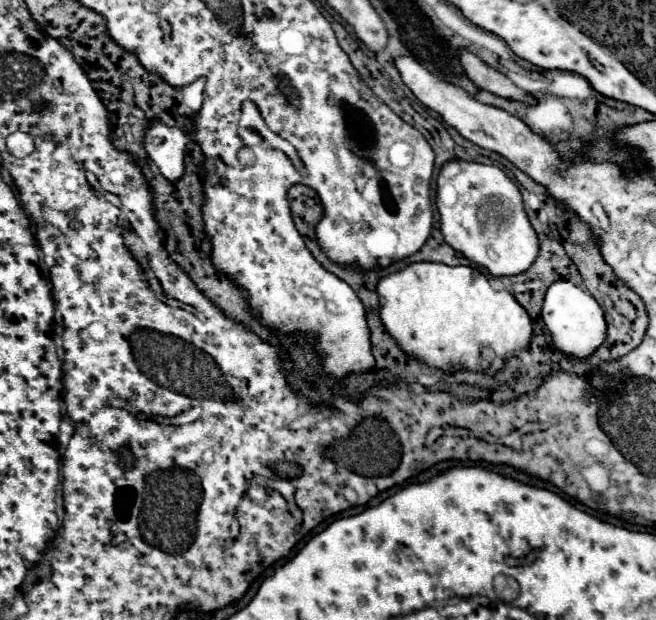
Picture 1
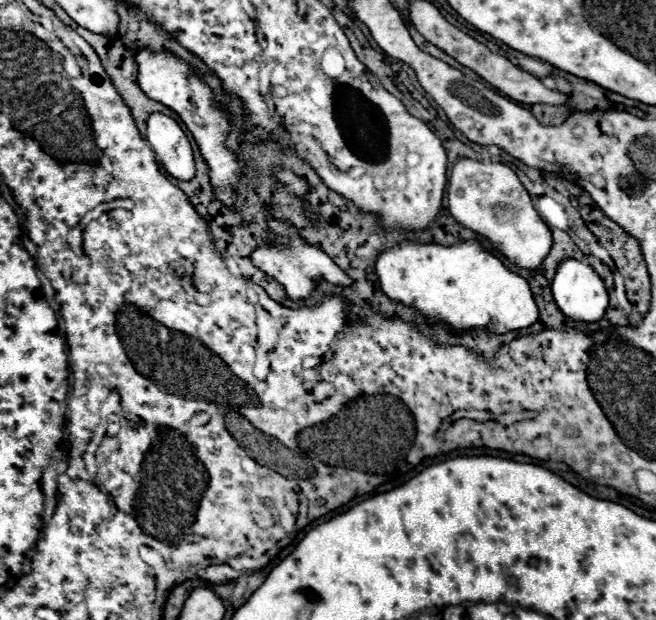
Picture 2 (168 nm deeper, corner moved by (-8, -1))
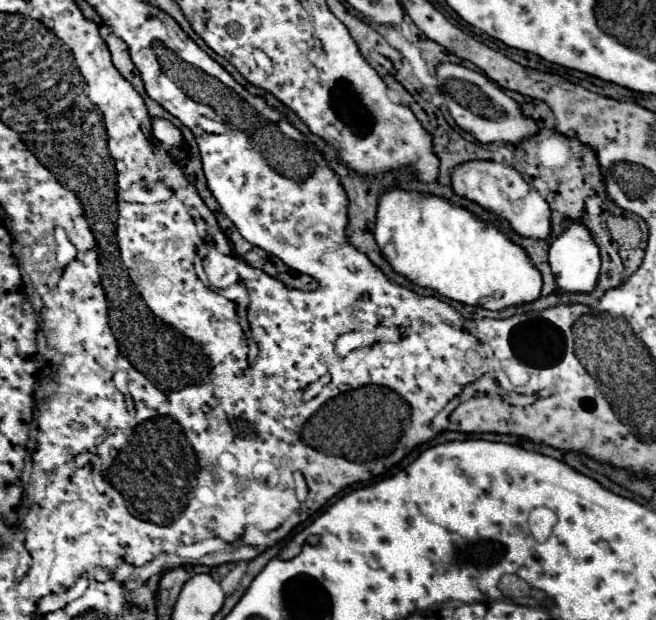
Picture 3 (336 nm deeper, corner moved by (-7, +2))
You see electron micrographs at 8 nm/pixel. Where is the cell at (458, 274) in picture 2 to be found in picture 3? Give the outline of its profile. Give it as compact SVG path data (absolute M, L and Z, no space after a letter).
M393 190L381 194L375 240L383 252L383 258L391 264L395 274L407 278L409 282L421 288L433 288L437 294L461 304L483 306L487 310L499 312L511 306L523 306L527 302L535 302L541 294L541 274L531 264L527 252L515 242L511 242L493 224L477 220L471 212L453 206L445 198L423 196L405 190Z

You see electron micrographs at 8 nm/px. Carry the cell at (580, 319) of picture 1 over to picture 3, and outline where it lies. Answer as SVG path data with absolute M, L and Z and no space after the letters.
M569 224L561 236L557 236L549 248L549 266L557 286L567 294L591 294L599 280L599 248L591 240L589 230L583 224Z

